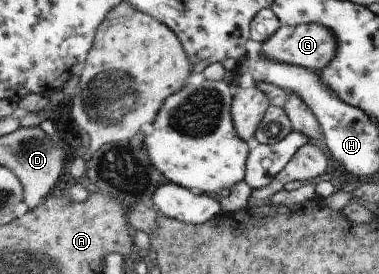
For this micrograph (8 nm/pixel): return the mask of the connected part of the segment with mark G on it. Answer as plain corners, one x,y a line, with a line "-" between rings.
320,24
280,25
266,41
260,44
258,54
269,60
317,72
329,62
333,56
334,48
333,35
328,31
328,28

